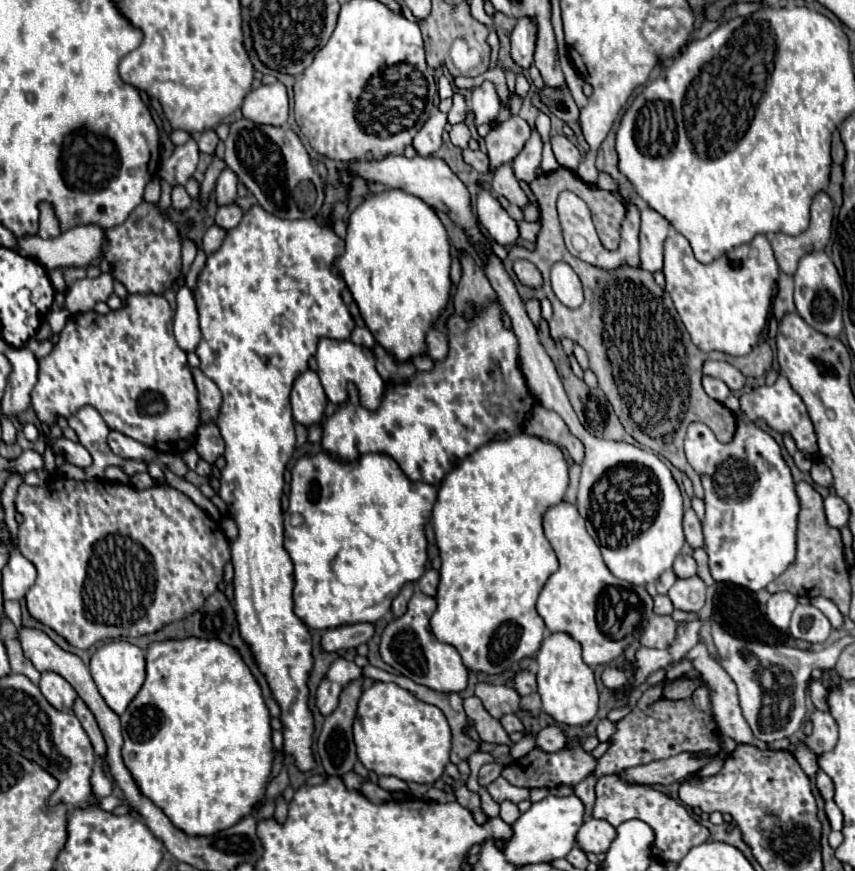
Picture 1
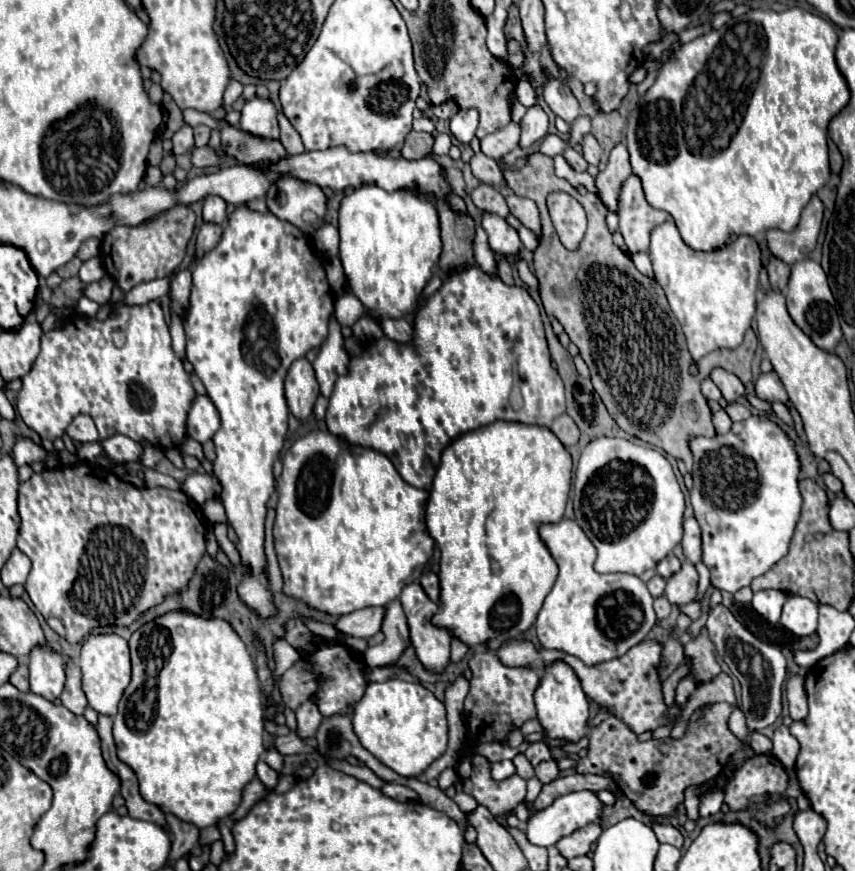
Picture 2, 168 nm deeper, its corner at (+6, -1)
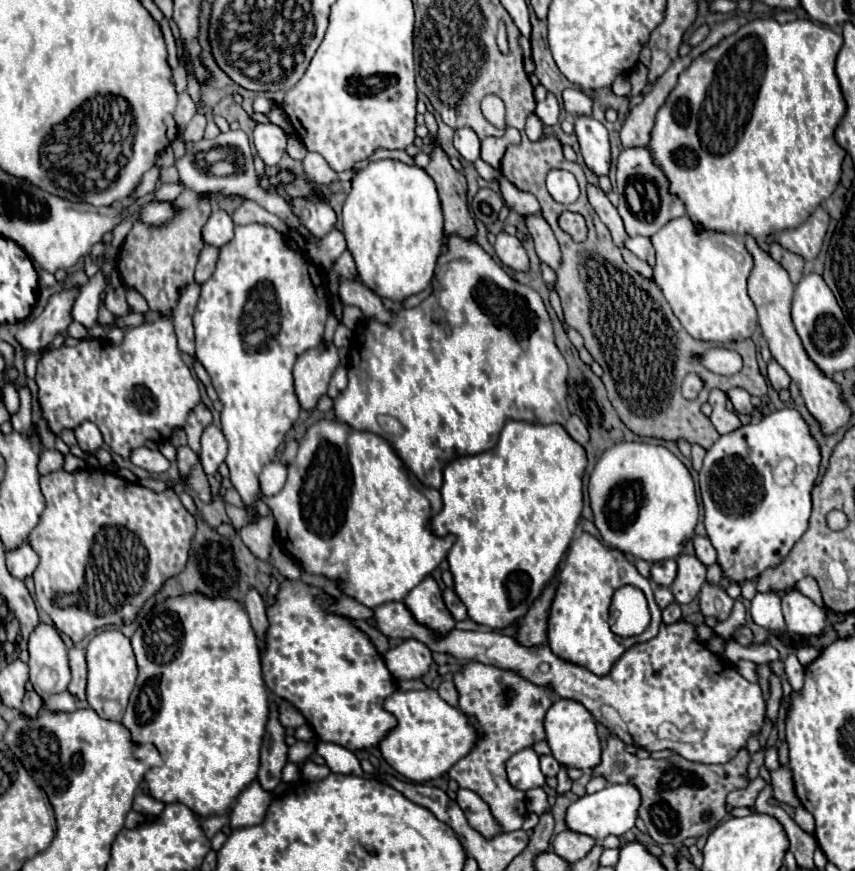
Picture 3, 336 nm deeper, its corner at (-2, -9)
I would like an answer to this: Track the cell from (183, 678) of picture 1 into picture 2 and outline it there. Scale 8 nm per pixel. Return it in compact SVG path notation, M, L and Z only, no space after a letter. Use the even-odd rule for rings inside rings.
M179 608L177 612L167 612L147 624L143 624L139 630L135 630L129 638L129 650L131 650L131 682L125 688L125 694L119 702L119 712L113 720L113 736L115 736L115 746L117 746L117 756L123 760L127 766L131 766L139 778L139 790L141 796L155 804L161 806L165 812L175 814L179 820L193 822L199 828L209 828L217 824L217 820L227 818L237 810L241 804L241 794L243 786L249 784L255 778L255 764L265 752L263 746L263 734L265 734L265 720L263 720L263 702L261 702L261 688L259 688L259 678L255 672L255 664L251 654L247 652L247 646L239 638L239 634L233 630L233 626L227 620L217 620L217 618L201 618L193 616L193 612L185 612L185 608Z

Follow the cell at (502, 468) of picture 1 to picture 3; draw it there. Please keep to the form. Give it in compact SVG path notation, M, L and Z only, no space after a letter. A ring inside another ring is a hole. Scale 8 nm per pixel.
M515 420L505 422L499 442L491 450L473 456L459 456L445 466L441 486L443 508L431 518L431 530L437 536L455 536L447 560L455 592L475 624L491 630L515 626L527 616L529 608L551 580L555 580L557 568L567 554L581 516L585 466L587 456L583 446L579 446L563 426L537 426Z

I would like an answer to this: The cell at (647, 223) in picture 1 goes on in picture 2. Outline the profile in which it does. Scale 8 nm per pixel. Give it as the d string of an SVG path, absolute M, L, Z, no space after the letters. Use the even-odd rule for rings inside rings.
M633 174L629 176L629 180L625 180L625 184L621 184L617 210L619 232L623 234L625 244L633 254L647 252L651 230L671 218L669 212L657 210L645 200L641 180L637 180L637 176Z

